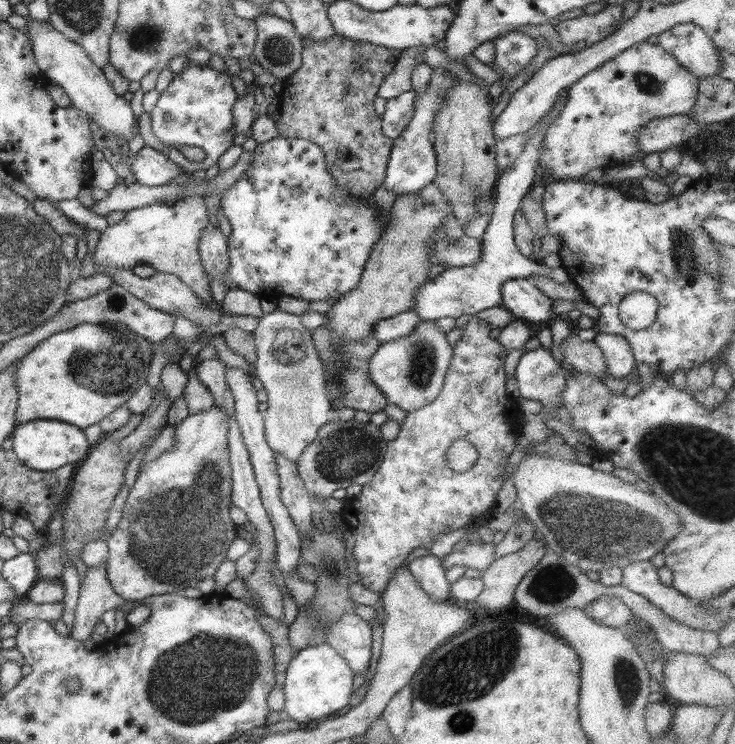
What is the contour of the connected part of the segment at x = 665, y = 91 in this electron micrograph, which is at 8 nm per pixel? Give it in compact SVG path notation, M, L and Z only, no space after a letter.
M646 41L635 43L627 49L621 51L621 53L613 56L611 59L603 62L601 66L595 67L591 72L583 75L577 82L568 87L568 94L566 98L565 106L562 107L561 113L554 119L552 124L546 129L542 146L540 147L539 154L539 170L543 173L543 177L537 177L537 181L541 181L545 186L553 181L575 181L586 179L586 173L589 170L597 168L605 170L606 168L613 166L621 166L621 164L628 162L631 156L635 156L638 150L638 133L642 130L644 125L647 125L650 121L655 121L661 118L671 117L674 115L687 115L688 111L694 106L697 99L697 84L698 78L693 76L687 69L683 68L675 58L668 52L665 52L657 44L649 44Z

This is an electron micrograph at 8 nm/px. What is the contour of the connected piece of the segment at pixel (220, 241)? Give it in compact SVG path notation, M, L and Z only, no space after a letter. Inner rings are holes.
M213 226L201 231L197 244L198 256L203 270L213 278L225 284L225 269L229 265L226 238Z

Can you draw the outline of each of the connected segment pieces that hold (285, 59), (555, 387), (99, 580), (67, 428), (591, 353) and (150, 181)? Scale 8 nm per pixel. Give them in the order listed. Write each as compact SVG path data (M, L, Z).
M263 11L255 20L253 60L280 83L301 66L301 40L294 25Z
M541 345L524 351L514 370L519 396L539 400L543 407L561 409L560 392L564 390L566 373Z
M104 563L97 567L89 567L79 586L70 636L78 642L85 641L104 612L118 608L132 611L135 607L135 601L124 601L113 592L106 578Z
M29 421L17 424L9 438L12 442L12 451L19 462L31 470L43 472L84 460L90 445L80 428L59 421Z
M567 335L559 344L560 352L567 364L585 375L599 380L607 372L605 358L594 341L582 341L577 335Z
M143 146L131 159L129 170L135 177L135 183L142 186L162 186L172 183L182 169L171 163L163 154Z

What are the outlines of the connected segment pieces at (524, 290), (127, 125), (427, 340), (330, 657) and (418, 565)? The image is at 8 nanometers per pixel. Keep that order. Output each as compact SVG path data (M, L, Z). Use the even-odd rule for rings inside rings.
M527 278L505 280L501 284L500 302L516 320L523 322L547 322L554 319L551 312L552 300L535 288Z
M26 18L27 40L37 68L45 78L55 82L63 89L69 98L72 108L79 110L89 117L103 130L105 136L113 139L129 141L138 132L136 121L130 108L127 97L119 97L113 92L102 70L97 68L85 51L75 42L67 40L61 32L57 32L49 22Z
M419 320L407 336L381 342L367 362L367 372L388 403L395 404L406 413L411 412L431 404L441 391L452 350L445 333L433 321Z
M326 643L295 652L286 669L282 687L286 718L303 727L304 724L324 720L345 711L353 693L352 678L353 673L346 661Z
M431 554L418 556L408 564L408 568L413 574L413 579L432 600L449 601L451 584L445 579L446 570L441 567L440 558Z

